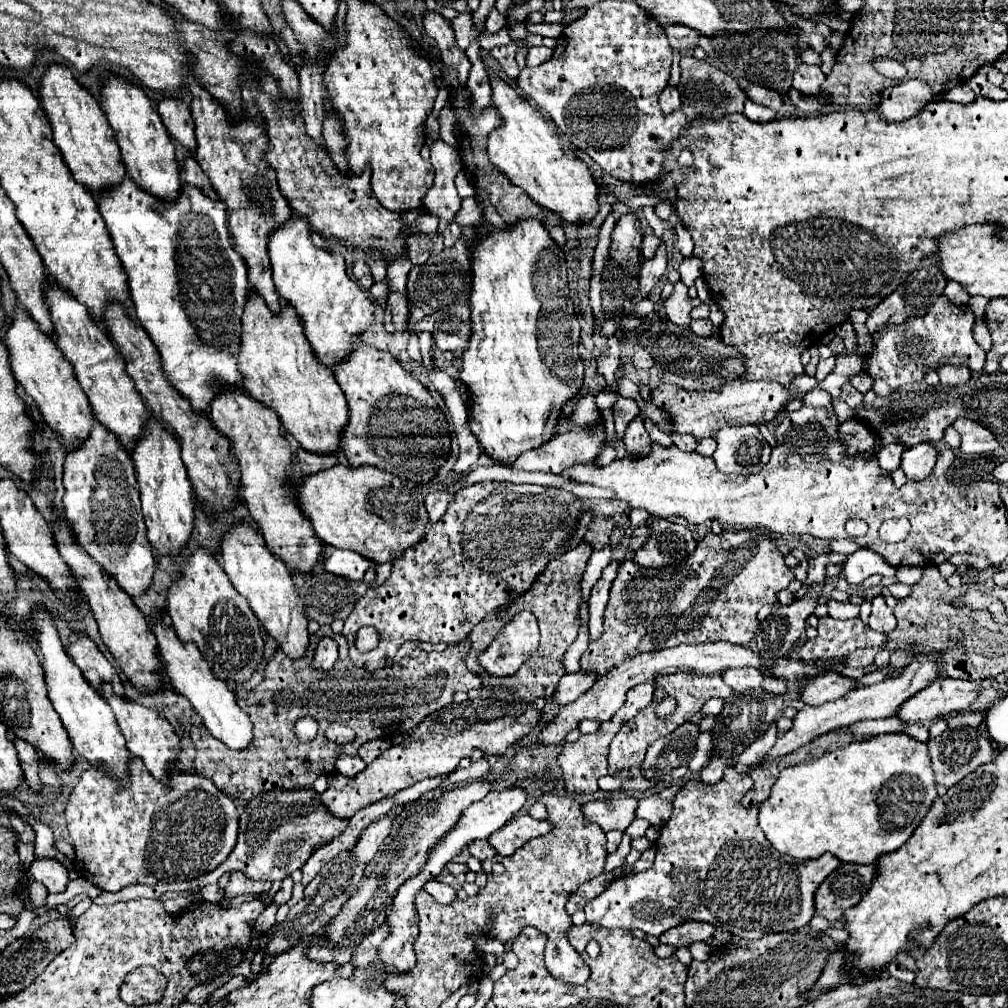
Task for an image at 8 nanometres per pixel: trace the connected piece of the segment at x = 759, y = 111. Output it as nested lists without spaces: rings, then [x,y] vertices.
[[[750,98],[746,100],[744,114],[746,114],[750,120],[754,120],[754,122],[768,122],[768,120],[772,120],[772,118],[776,116],[774,110],[768,110],[768,108],[764,108],[764,106],[756,104],[756,102],[750,102]]]

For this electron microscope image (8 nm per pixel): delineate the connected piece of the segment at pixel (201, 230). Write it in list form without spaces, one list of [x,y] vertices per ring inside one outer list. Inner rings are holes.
[[[128,174],[118,186],[100,190],[96,194],[96,202],[114,242],[116,254],[128,274],[128,290],[136,318],[160,350],[166,378],[180,394],[188,396],[194,410],[206,412],[210,398],[214,398],[214,384],[232,386],[242,382],[236,358],[240,350],[240,318],[250,284],[246,262],[234,250],[228,234],[226,204],[222,200],[214,202],[192,184],[182,184],[178,198],[162,200],[142,190]]]

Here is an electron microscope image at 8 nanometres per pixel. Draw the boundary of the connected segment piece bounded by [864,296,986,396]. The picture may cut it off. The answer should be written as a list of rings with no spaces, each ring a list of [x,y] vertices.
[[[940,296],[938,302],[926,316],[912,316],[902,324],[888,326],[886,330],[874,332],[872,338],[878,338],[872,352],[866,354],[866,374],[872,378],[872,390],[878,396],[890,396],[900,386],[922,382],[928,370],[938,370],[938,366],[966,366],[972,372],[980,372],[984,366],[986,352],[972,338],[974,314],[968,306],[956,306],[946,296]]]

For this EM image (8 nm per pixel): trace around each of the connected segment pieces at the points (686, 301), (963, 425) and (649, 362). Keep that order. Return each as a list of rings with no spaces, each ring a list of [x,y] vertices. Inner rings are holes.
[[[678,280],[674,284],[674,290],[672,290],[670,298],[664,302],[664,308],[666,308],[668,318],[674,324],[678,324],[678,326],[690,326],[692,304],[690,304],[690,296],[688,296],[688,286],[682,280]]]
[[[958,418],[952,426],[962,438],[960,450],[964,454],[986,454],[998,448],[998,440],[990,434],[990,430],[986,430],[978,422],[972,422],[968,418]]]
[[[640,350],[636,356],[632,356],[632,364],[634,364],[634,368],[644,370],[644,368],[654,366],[654,360],[652,360],[652,356],[646,350]]]

